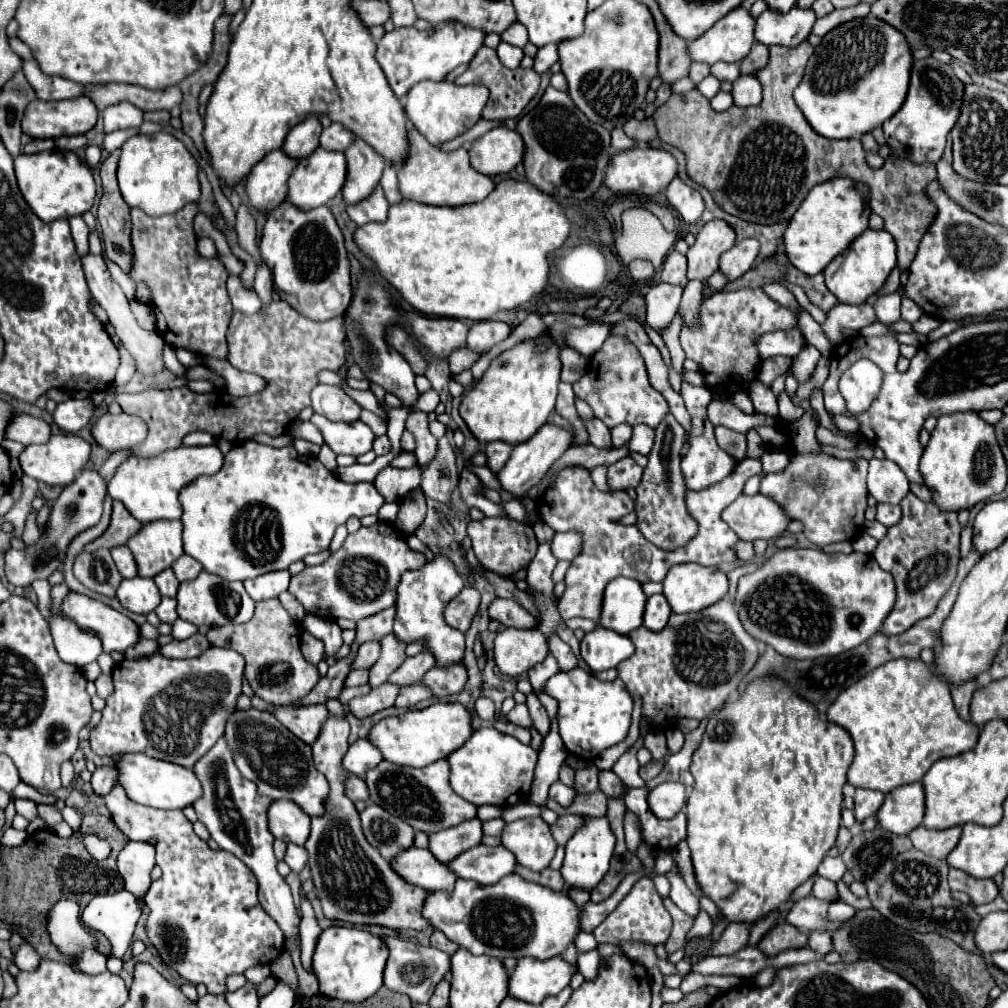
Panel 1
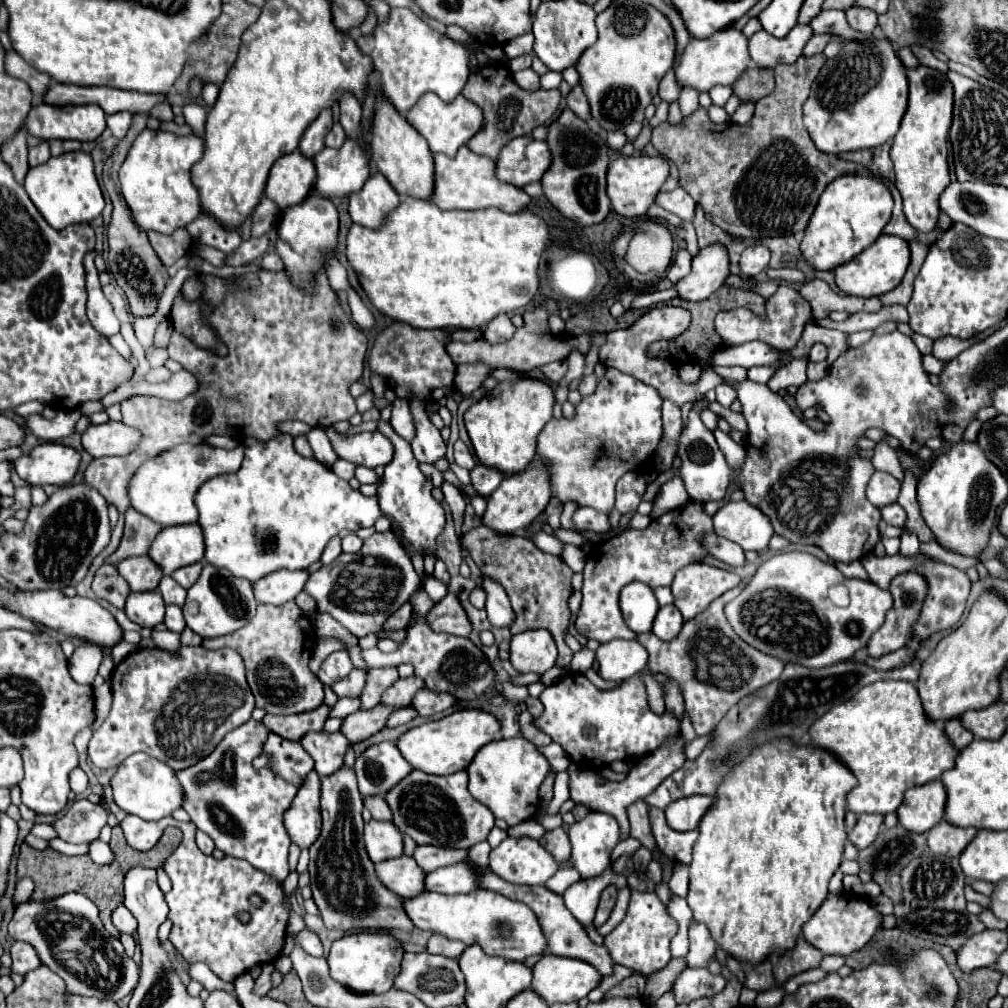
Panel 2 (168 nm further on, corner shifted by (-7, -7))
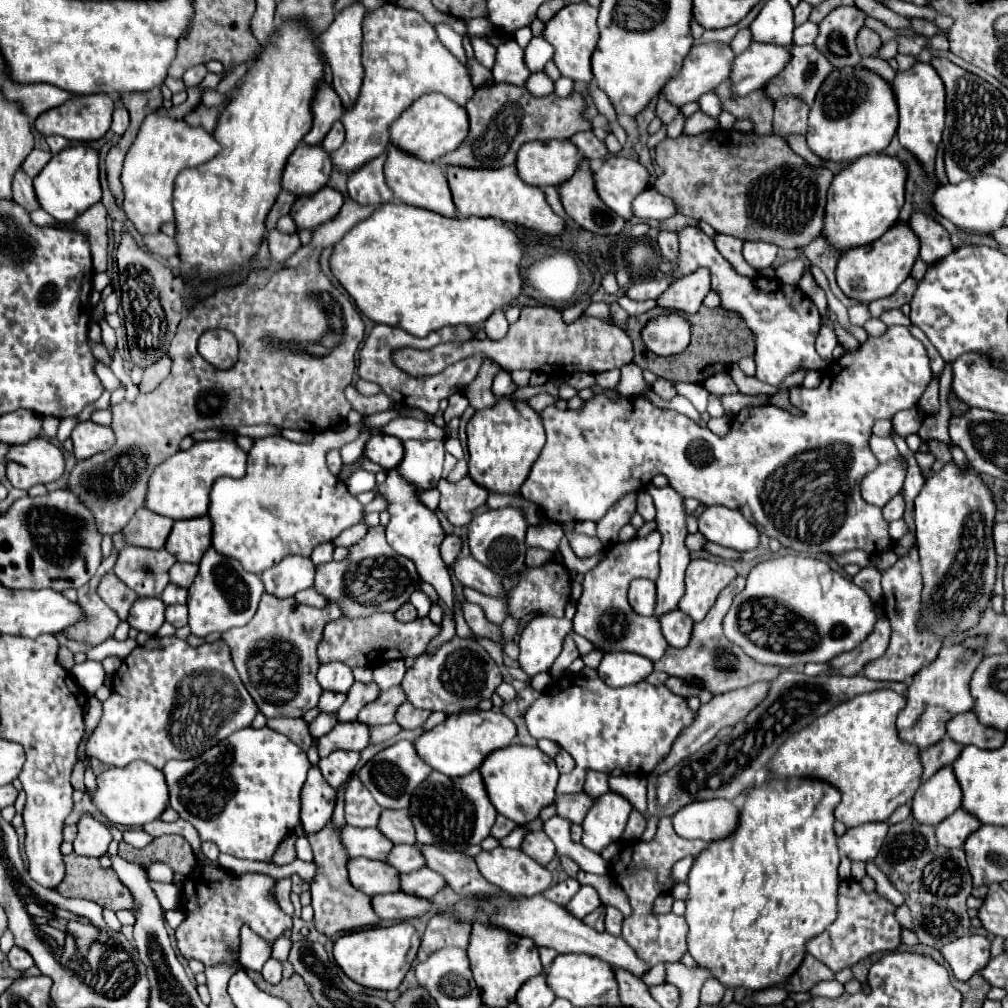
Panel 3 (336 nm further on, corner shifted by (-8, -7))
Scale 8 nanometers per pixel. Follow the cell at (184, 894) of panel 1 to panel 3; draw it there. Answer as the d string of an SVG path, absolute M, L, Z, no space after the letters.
M178 819L174 823L166 821L150 821L142 827L148 835L160 837L166 833L178 833L182 835L190 845L198 859L196 867L184 879L182 883L182 895L180 895L180 909L184 911L184 921L176 929L176 945L184 959L198 959L206 967L214 965L234 965L240 957L240 927L246 923L250 929L262 937L268 945L274 945L278 937L286 929L292 929L292 917L288 917L276 897L274 897L274 885L276 879L264 873L244 873L236 875L220 865L212 865L210 859L200 849L200 835L194 829L192 823Z

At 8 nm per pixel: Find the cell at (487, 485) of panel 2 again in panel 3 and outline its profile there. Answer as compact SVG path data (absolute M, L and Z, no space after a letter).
M470 475L460 479L458 483L448 483L441 478L438 481L438 489L442 493L438 509L450 519L452 525L468 525L472 519L472 511L486 503L488 489L478 485Z

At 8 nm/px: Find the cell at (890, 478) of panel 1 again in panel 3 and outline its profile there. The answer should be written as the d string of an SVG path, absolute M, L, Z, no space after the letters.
M890 461L878 465L860 483L864 501L876 507L884 507L894 495L898 495L898 491L904 485L904 477L906 477L906 465L902 463Z

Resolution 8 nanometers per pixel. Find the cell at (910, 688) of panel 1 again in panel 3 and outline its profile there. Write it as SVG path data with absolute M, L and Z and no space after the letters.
M892 689L856 695L788 737L768 767L774 777L818 777L836 785L842 791L836 819L846 827L886 821L896 807L910 803L922 785L920 747L902 741L896 727L898 713L904 707L906 697Z

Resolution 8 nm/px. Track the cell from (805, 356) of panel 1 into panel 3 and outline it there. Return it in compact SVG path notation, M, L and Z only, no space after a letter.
M830 327L820 329L820 335L816 339L816 351L824 361L832 361L834 359L834 347L836 347L836 333Z

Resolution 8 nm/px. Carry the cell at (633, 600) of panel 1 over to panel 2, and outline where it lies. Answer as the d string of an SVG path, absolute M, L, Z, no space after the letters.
M633 581L621 591L623 619L635 633L651 631L657 609L659 609L659 603L649 585L641 581Z

